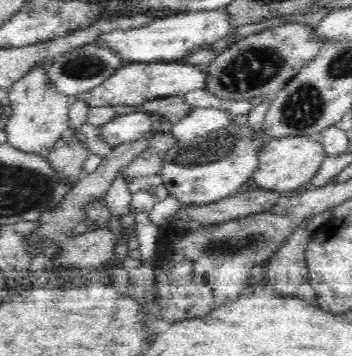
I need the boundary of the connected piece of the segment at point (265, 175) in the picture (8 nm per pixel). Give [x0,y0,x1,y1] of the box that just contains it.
[251,137,327,192]

